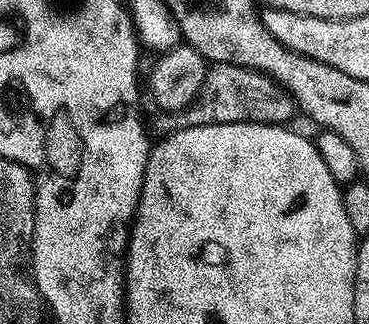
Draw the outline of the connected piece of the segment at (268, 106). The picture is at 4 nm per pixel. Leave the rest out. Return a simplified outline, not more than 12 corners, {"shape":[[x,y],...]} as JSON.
{"shape":[[211,64],[185,126],[280,125],[296,102],[264,73]]}

